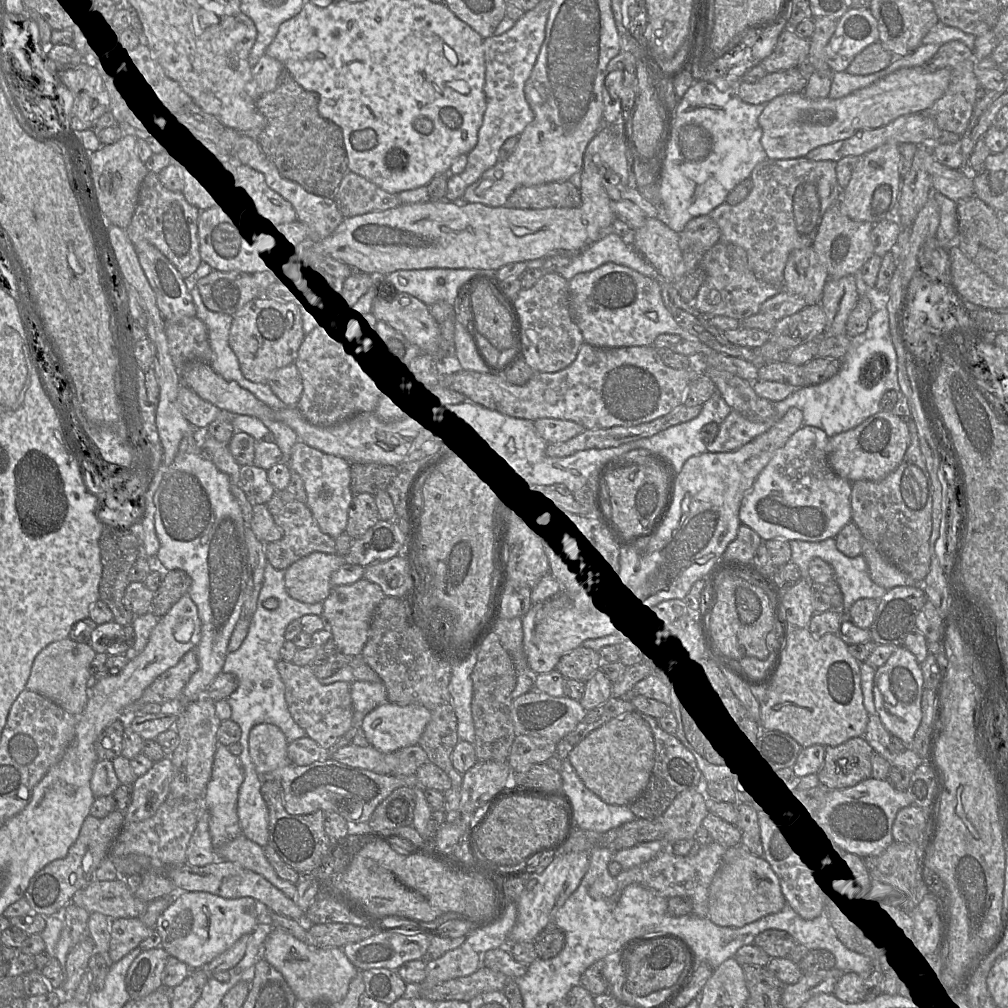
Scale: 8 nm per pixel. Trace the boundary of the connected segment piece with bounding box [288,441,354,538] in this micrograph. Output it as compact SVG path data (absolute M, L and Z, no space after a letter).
M298 441L292 448L288 465L302 478L307 494L306 505L321 531L332 538L345 532L354 495L350 488L350 463L342 457L326 454L303 441Z

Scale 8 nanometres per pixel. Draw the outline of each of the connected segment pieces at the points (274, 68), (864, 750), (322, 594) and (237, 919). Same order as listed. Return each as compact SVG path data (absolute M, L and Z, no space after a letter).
M264 54L252 67L252 79L247 85L249 95L257 100L265 93L273 91L283 69L285 67L280 61Z
M864 737L838 746L825 746L825 758L817 776L828 789L848 788L871 777L873 748Z
M313 552L285 570L285 588L292 598L300 602L323 602L332 589L332 574L343 563L344 557L337 553Z
M178 892L174 897L174 901L171 905L160 915L158 918L155 930L159 933L162 939L162 947L168 953L169 956L175 957L181 962L185 963L191 970L203 968L205 965L210 963L214 958L231 948L234 943L240 939L243 935L251 934L258 925L258 918L256 916L256 900L250 897L242 897L237 899L226 899L220 896L208 893L208 892Z

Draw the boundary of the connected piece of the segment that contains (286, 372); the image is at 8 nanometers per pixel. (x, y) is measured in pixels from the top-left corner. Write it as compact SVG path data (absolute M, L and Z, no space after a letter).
M294 362L277 369L267 384L286 406L296 406L303 391L302 379Z

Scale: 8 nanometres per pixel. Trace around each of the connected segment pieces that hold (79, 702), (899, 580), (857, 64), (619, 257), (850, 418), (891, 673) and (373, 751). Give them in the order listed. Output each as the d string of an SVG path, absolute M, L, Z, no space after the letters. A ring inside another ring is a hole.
M69 637L52 642L35 657L26 689L53 701L67 712L79 716L88 699L90 667L96 652L89 644L76 642Z
M864 537L862 538L861 556L864 557L867 563L868 573L871 580L878 586L881 586L887 590L897 586L917 586L918 584L922 583L916 582L913 578L911 578L910 576L896 568L894 565L889 563L876 549L876 547Z
M877 41L856 55L846 71L853 75L869 75L885 69L893 60L894 55Z
M610 233L584 250L571 256L568 266L557 268L557 273L570 281L575 275L592 271L612 262L629 267L644 276L658 278L658 271L629 243L618 234Z
M882 299L878 301L865 332L851 339L850 347L841 360L839 372L821 384L796 388L786 399L774 403L774 408L777 420L780 420L790 408L800 409L803 412L803 425L820 428L831 438L857 427L870 416L880 412L880 400L889 390L899 393L900 386L897 376L897 355L889 330L888 311ZM878 356L886 360L885 372L873 385L866 387L864 378L870 364Z
M901 646L887 662L875 670L873 698L877 714L884 727L893 736L900 738L906 746L911 746L922 720L921 699L924 678L916 657Z
M349 744L332 749L330 759L348 766L362 768L382 775L396 774L397 758L393 753L382 753L373 746L366 747Z

